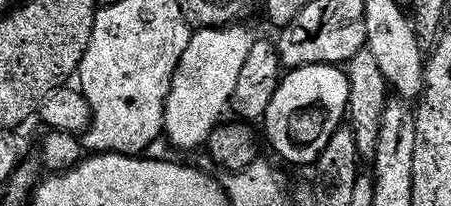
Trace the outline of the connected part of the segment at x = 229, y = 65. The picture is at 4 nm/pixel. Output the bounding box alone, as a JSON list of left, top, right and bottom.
[163,25,257,151]

